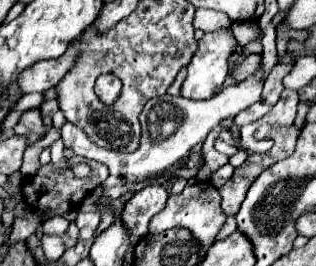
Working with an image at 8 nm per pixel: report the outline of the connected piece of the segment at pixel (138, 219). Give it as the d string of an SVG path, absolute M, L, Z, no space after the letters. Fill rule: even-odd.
M145 186L135 192L135 196L125 204L121 212L121 222L135 238L143 238L147 234L147 226L155 214L165 208L167 190L163 186Z

